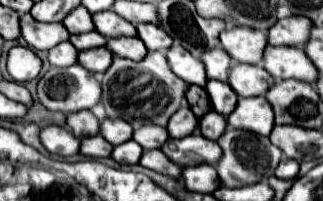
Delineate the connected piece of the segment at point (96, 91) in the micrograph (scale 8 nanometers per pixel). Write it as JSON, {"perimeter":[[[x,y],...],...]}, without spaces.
{"perimeter":[[[80,64],[50,68],[38,80],[36,98],[44,108],[64,114],[88,110],[100,100],[100,82]]]}

